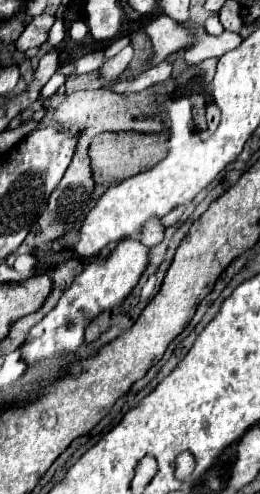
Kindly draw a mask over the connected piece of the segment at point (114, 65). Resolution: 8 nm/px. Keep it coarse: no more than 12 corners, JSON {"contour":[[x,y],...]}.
{"contour":[[126,46],[110,58],[100,76],[114,82],[134,58],[134,46]]}

